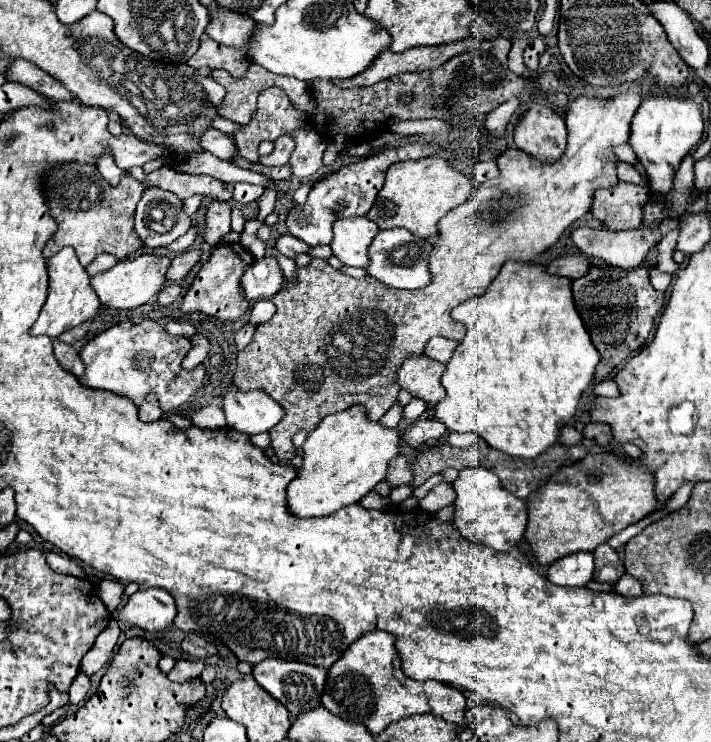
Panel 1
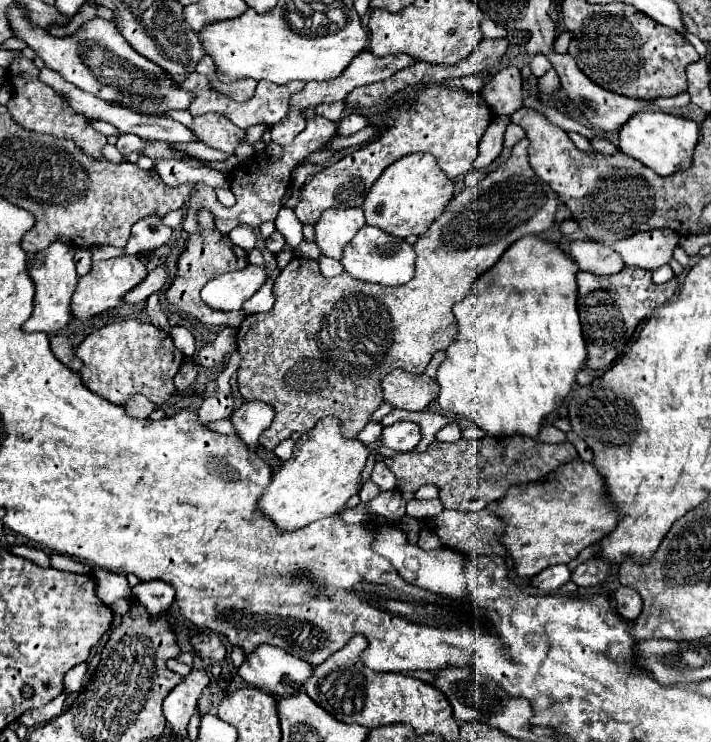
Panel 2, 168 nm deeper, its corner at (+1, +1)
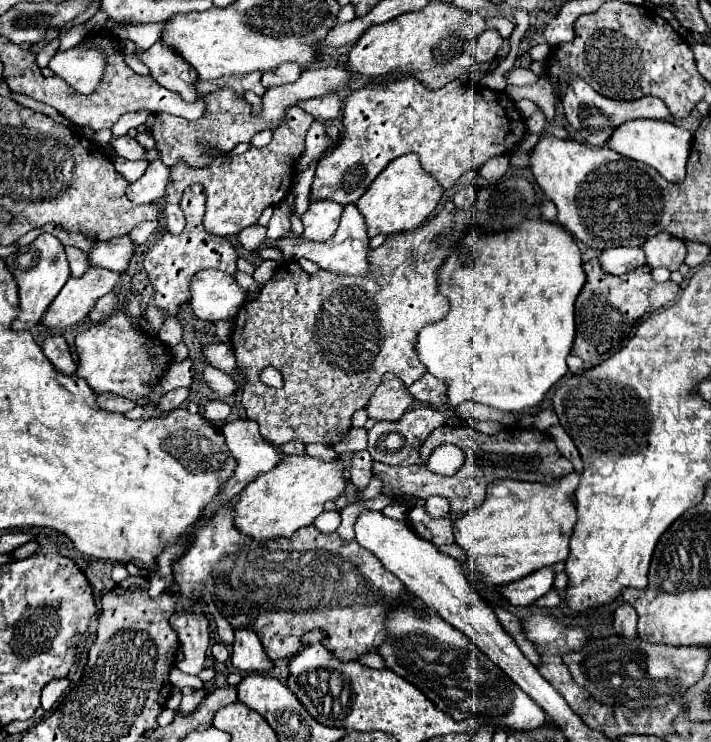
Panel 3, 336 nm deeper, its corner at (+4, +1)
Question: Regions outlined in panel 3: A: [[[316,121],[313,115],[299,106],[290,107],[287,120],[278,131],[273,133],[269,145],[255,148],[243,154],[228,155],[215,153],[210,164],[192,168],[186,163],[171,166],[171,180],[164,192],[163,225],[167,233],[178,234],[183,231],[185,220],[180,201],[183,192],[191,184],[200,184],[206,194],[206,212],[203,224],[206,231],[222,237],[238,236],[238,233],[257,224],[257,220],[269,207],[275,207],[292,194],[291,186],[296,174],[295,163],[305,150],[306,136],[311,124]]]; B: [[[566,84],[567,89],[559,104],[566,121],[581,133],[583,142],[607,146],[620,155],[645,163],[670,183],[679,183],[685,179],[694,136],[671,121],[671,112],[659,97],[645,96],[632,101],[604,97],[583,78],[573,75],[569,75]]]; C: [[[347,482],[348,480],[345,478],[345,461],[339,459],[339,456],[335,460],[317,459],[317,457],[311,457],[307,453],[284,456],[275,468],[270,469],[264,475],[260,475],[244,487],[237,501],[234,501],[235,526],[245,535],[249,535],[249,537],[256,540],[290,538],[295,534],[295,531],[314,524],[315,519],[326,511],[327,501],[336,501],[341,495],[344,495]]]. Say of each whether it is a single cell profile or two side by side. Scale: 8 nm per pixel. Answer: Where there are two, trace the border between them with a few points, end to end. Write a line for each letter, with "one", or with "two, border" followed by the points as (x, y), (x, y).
A: one
B: two, border (670, 121), (641, 117), (627, 120), (610, 135), (605, 143), (606, 145)
C: one

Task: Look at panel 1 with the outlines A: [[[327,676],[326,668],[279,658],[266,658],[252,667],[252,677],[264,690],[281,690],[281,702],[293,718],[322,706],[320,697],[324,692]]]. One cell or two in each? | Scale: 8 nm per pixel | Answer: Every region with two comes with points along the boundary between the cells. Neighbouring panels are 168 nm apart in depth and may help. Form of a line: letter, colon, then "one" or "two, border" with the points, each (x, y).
A: one

